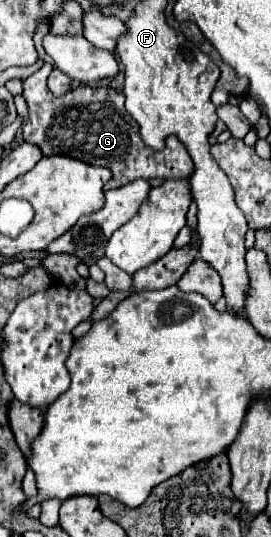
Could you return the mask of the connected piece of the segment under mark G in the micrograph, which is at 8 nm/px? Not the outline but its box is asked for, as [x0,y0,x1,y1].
[22,65,194,189]

